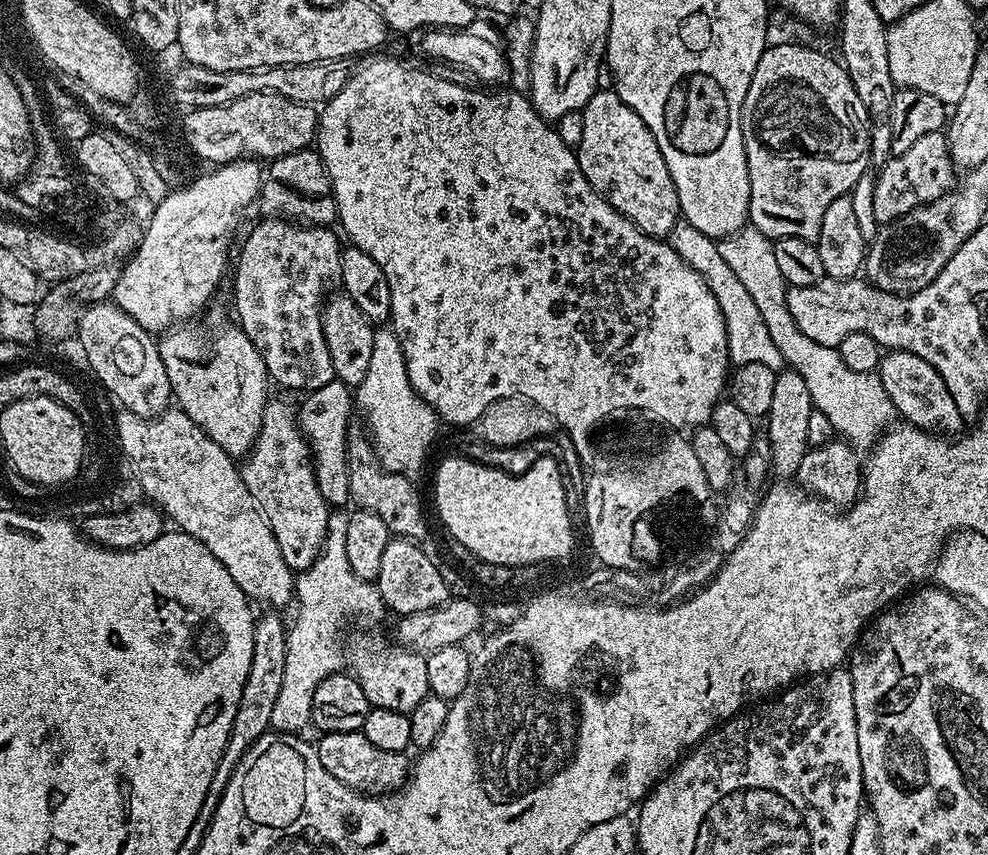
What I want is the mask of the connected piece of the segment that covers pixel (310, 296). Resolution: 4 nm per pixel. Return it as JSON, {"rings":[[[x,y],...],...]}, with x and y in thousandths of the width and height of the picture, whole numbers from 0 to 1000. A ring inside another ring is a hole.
{"rings":[[[282,255],[264,256],[264,262],[252,274],[247,281],[247,287],[243,290],[243,301],[238,301],[237,313],[239,309],[239,324],[235,327],[235,346],[239,350],[239,370],[243,384],[257,400],[257,409],[265,414],[265,423],[269,423],[274,448],[276,450],[284,449],[287,454],[297,454],[304,461],[311,461],[322,456],[323,453],[329,451],[335,444],[340,443],[338,437],[338,423],[334,423],[334,409],[330,409],[330,395],[328,394],[328,358],[337,340],[336,336],[344,332],[344,322],[346,320],[346,284],[345,277],[336,273],[337,268],[332,264],[309,264],[303,260],[295,257],[285,257]]]}

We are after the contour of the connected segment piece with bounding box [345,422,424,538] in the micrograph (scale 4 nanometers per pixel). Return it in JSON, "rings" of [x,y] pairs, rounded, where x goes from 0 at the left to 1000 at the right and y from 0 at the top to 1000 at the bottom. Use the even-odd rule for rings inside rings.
{"rings":[[[356,494],[349,510],[349,526],[352,532],[353,578],[355,588],[374,596],[391,611],[394,623],[401,629],[425,629],[429,622],[429,589],[418,563],[402,552],[393,552],[381,537],[381,524],[370,504],[369,497]]]}

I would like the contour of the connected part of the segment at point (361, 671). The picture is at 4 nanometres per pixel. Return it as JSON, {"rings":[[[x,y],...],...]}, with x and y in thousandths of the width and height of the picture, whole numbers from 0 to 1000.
{"rings":[[[396,756],[397,758],[368,758],[365,763],[355,764],[354,781],[360,792],[360,796],[370,807],[370,816],[378,828],[390,828],[391,830],[403,830],[404,833],[417,834],[419,826],[427,821],[427,816],[434,814],[433,794],[431,793],[431,771],[424,763],[416,763],[414,758]]]}

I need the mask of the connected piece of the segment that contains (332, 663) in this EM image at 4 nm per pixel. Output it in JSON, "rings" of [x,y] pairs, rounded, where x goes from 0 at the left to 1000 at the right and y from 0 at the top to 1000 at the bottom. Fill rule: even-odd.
{"rings":[[[336,596],[332,600],[332,623],[322,653],[313,664],[300,674],[298,712],[300,722],[294,725],[289,738],[289,785],[285,793],[285,808],[277,820],[273,844],[281,856],[307,857],[316,846],[314,826],[318,807],[326,793],[345,785],[350,777],[350,763],[344,754],[344,738],[355,725],[385,725],[391,720],[389,701],[376,678],[362,676],[350,657],[350,611],[353,600]]]}

